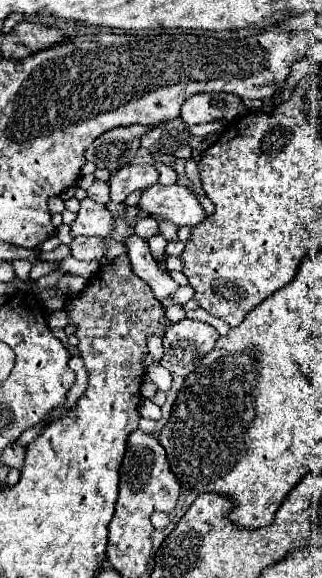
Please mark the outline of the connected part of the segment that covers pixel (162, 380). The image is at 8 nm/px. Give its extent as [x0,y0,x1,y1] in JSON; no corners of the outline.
[145,355,173,391]

